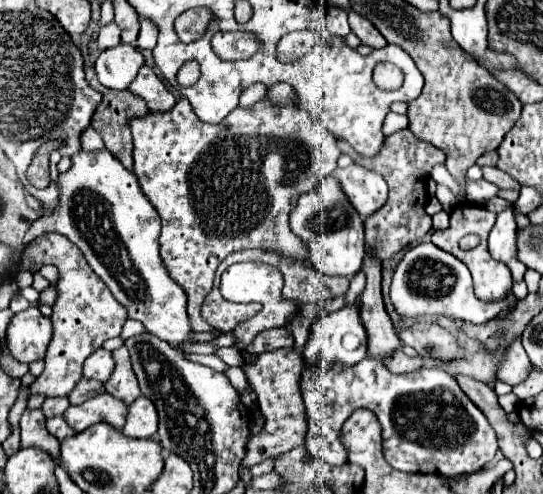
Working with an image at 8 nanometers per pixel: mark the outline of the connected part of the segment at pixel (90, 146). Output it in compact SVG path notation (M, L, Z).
M92 125L86 127L86 131L80 135L80 141L82 141L84 151L100 151L100 149L104 149L104 141L98 135L98 131L94 131Z

